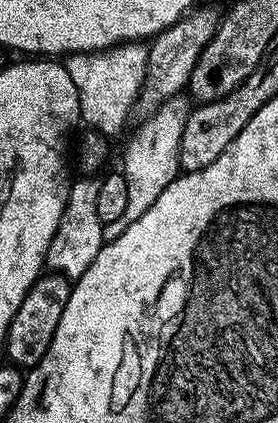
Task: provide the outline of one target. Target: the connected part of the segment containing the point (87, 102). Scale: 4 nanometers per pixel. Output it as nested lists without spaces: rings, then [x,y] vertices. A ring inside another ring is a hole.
[[[125,43],[123,45],[114,45],[114,46],[112,46],[111,49],[101,49],[100,52],[98,52],[98,53],[74,53],[74,54],[71,54],[71,56],[69,56],[67,58],[66,64],[68,66],[68,70],[70,71],[70,79],[74,79],[74,87],[78,87],[78,99],[80,100],[80,121],[83,122],[83,124],[85,124],[85,123],[88,124],[88,127],[91,127],[93,130],[95,130],[95,132],[102,133],[105,135],[112,135],[112,132],[114,132],[115,129],[122,128],[124,125],[124,120],[126,120],[128,117],[128,113],[129,113],[129,117],[130,117],[130,110],[136,104],[136,96],[140,94],[140,88],[142,88],[142,86],[144,86],[144,76],[146,75],[146,63],[147,62],[148,62],[148,45],[144,44],[144,43]]]

